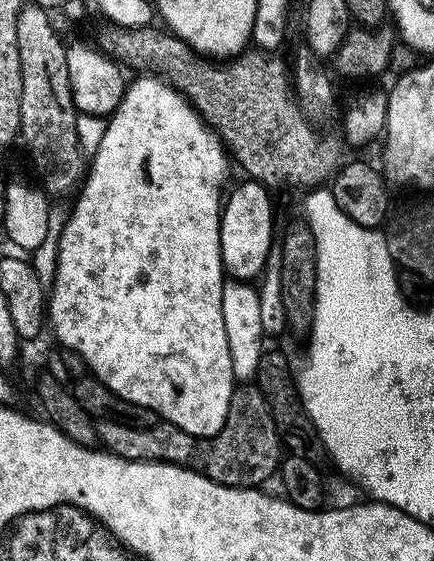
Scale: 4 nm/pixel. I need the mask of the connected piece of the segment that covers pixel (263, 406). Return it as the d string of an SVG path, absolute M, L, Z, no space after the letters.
M241 382L234 387L233 393L231 394L231 402L229 403L229 409L227 410L227 418L223 422L223 426L213 436L192 436L187 434L187 438L191 438L191 452L183 458L183 460L177 463L177 458L167 458L164 463L166 464L178 464L180 468L189 468L192 472L197 472L201 476L207 477L208 480L212 480L215 484L221 484L225 488L257 488L261 486L261 483L268 478L269 475L278 471L279 465L283 460L283 451L281 452L281 436L282 433L279 431L279 425L273 418L273 411L269 408L269 402L265 399L261 389L257 387L256 383L253 382Z

